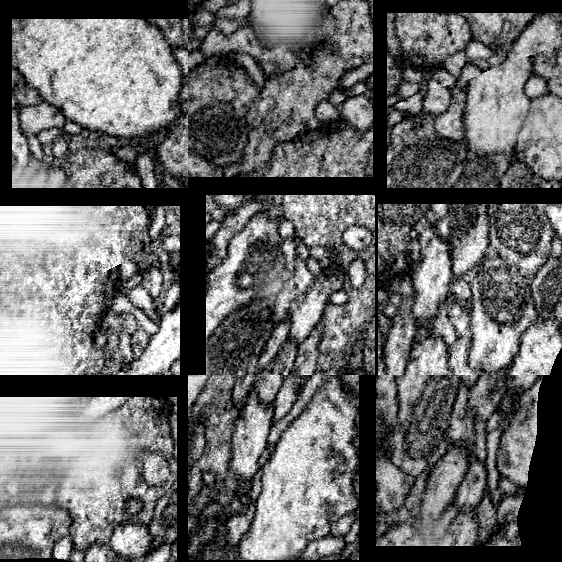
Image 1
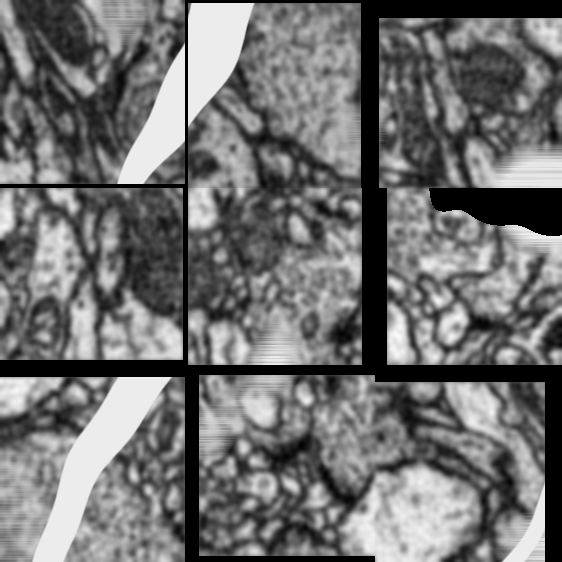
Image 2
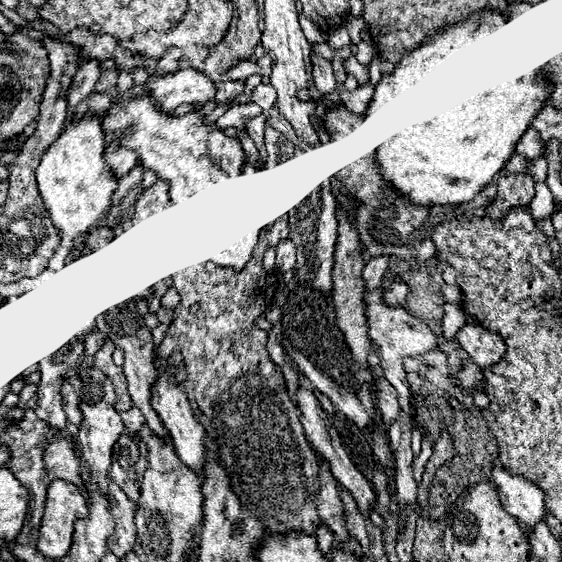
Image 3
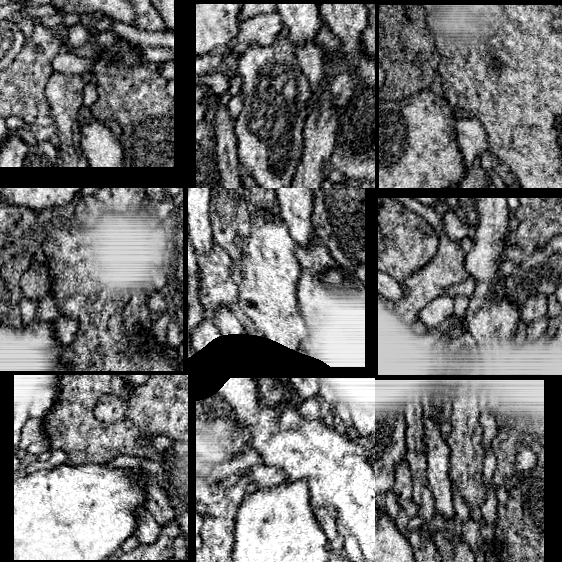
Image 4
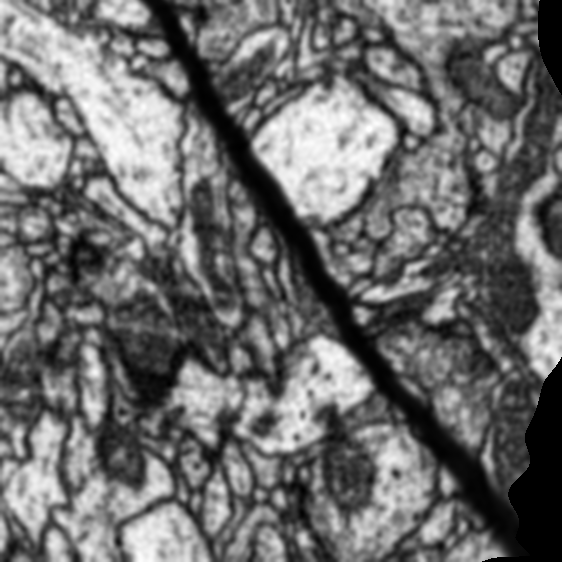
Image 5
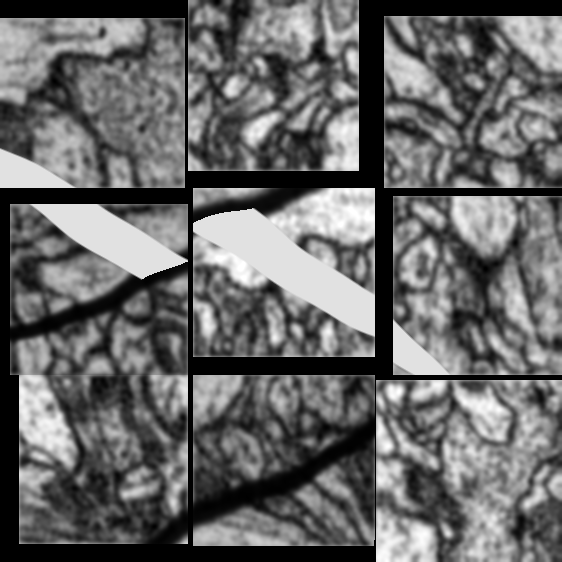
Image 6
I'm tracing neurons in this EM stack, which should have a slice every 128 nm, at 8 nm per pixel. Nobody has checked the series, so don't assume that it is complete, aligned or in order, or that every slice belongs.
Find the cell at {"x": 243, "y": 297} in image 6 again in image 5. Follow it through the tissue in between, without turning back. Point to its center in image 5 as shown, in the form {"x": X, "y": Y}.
{"x": 196, "y": 466}

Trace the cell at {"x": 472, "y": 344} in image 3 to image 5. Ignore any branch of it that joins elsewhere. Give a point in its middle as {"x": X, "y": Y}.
{"x": 524, "y": 279}

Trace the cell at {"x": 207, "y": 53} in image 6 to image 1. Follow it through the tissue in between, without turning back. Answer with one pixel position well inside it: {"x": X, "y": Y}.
{"x": 427, "y": 38}

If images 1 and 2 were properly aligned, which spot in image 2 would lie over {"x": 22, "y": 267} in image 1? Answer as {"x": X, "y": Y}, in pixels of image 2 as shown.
{"x": 151, "y": 539}

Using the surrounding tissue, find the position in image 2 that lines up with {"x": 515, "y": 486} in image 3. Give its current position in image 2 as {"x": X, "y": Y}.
{"x": 268, "y": 130}

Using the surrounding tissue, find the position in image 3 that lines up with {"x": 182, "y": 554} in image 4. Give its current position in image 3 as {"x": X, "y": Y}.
{"x": 560, "y": 146}

